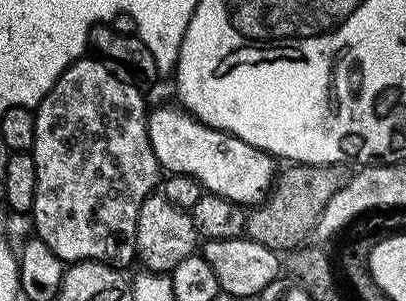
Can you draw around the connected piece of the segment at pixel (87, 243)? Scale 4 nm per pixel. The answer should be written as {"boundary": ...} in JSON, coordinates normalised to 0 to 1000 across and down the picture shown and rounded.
{"boundary":[[[202,186],[165,223],[155,252],[145,252],[145,266],[135,266],[126,306],[116,306],[116,319],[106,319],[106,332],[86,359],[86,478],[76,508],[86,532],[86,585],[91,595],[86,598],[86,678],[76,701],[76,728],[81,724],[81,751],[91,761],[84,764],[89,787],[101,791],[106,811],[116,811],[116,824],[126,824],[126,837],[135,837],[135,850],[145,850],[150,867],[163,877],[261,870],[266,884],[318,890],[318,880],[333,870],[337,857],[342,691],[352,678],[352,664],[362,664],[362,651],[389,628],[401,591],[397,548],[387,542],[387,522],[372,492],[367,385],[362,349],[357,352],[357,322],[360,316],[345,292],[293,266],[293,252],[273,243],[236,189]]]}

